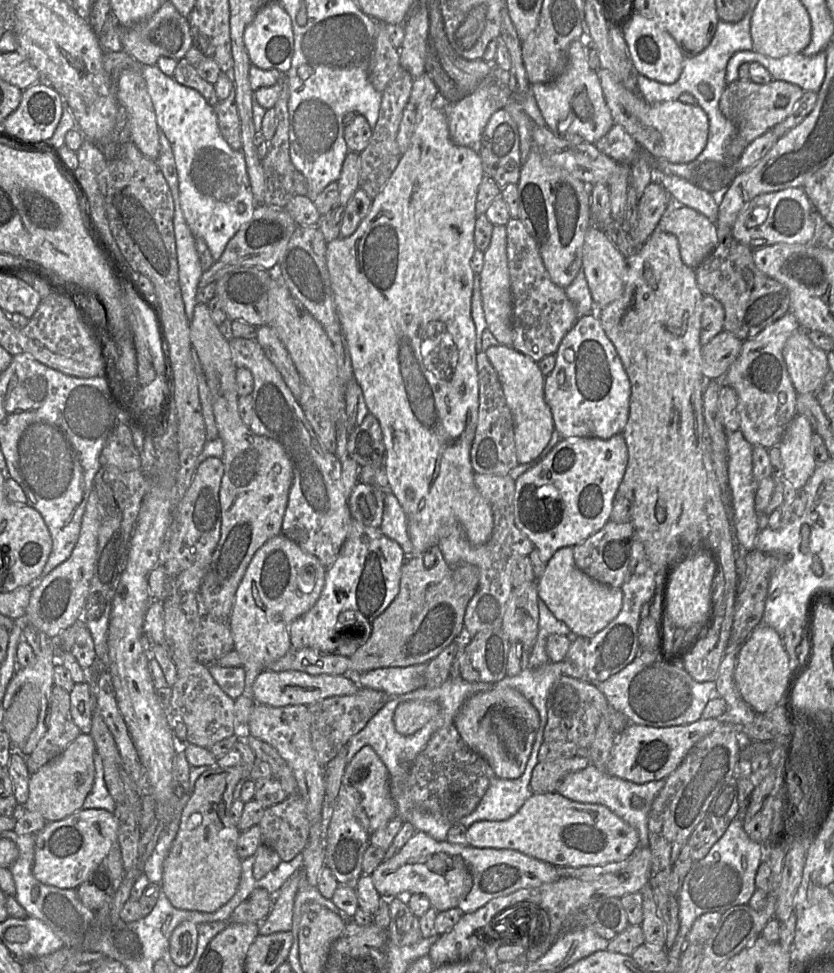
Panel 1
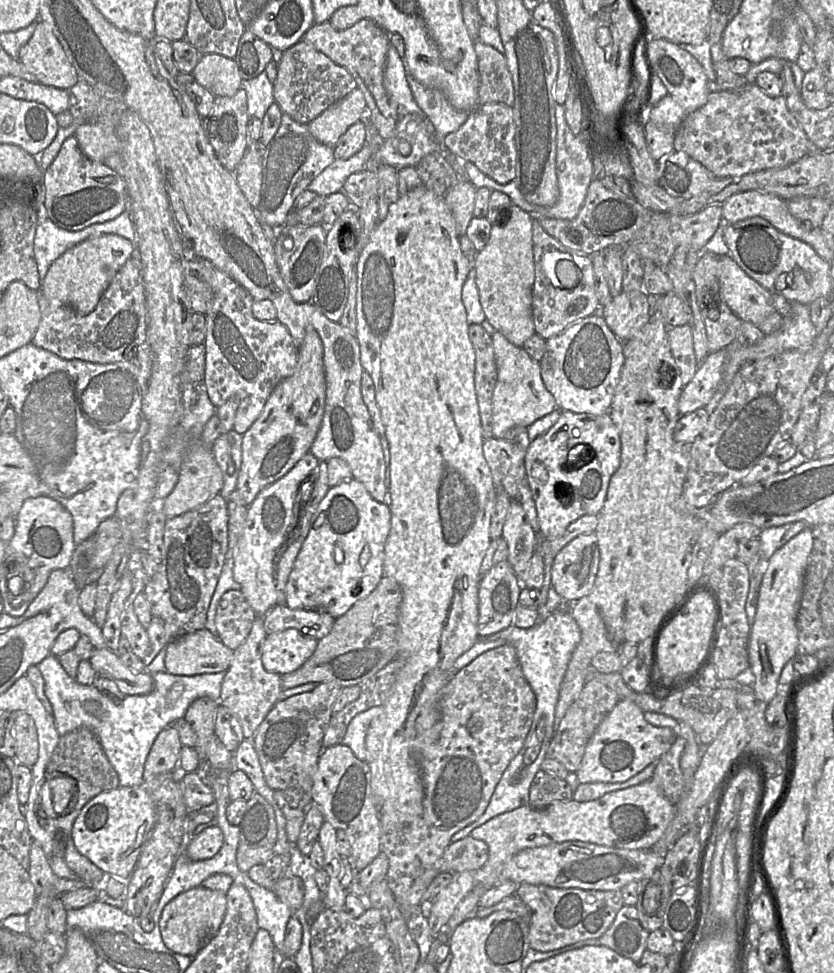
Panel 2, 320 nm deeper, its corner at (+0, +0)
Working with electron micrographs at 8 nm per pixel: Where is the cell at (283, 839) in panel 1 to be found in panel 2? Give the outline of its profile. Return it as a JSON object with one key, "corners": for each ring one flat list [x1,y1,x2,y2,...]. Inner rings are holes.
{"corners":[[257,792,248,800,240,823,237,864,241,871,264,865,275,854,277,822,272,806]]}

